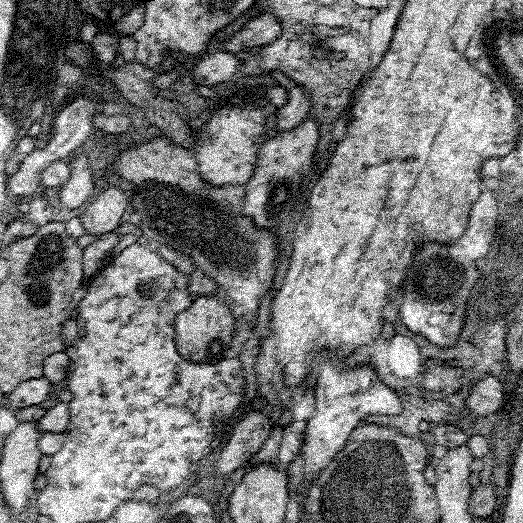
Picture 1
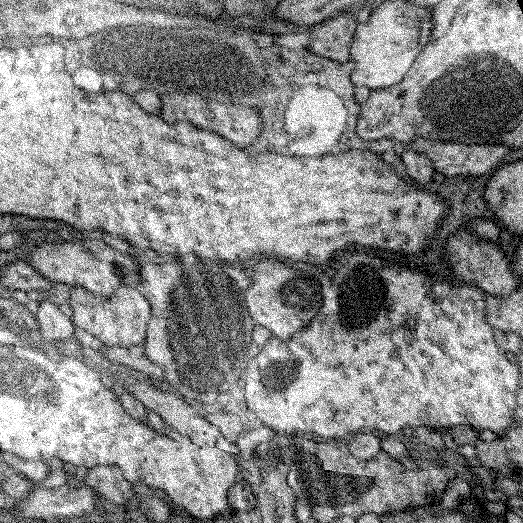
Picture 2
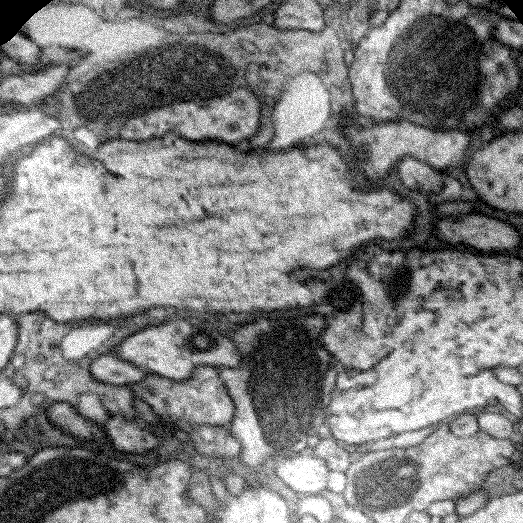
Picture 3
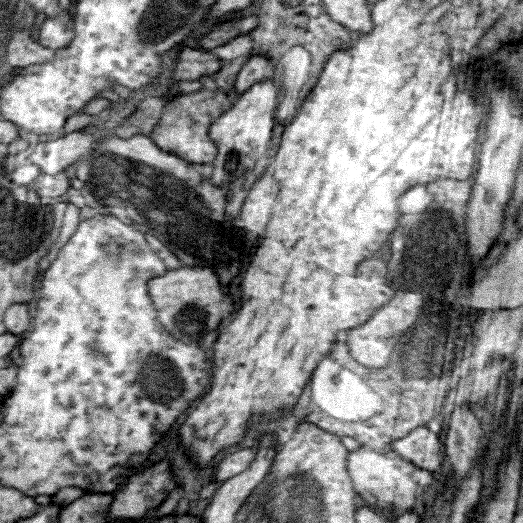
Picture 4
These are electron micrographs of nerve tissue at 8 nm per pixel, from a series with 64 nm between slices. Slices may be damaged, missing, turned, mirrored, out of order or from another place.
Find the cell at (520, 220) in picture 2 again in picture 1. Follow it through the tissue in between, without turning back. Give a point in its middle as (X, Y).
(257, 505)

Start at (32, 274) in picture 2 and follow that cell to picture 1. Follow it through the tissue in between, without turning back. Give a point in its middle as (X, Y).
(290, 116)

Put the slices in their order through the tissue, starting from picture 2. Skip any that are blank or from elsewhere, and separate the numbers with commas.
2, 4, 3, 1

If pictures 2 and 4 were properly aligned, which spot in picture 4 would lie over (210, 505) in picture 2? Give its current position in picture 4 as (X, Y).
(6, 104)

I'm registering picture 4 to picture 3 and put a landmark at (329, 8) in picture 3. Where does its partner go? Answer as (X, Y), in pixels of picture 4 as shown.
(406, 464)

